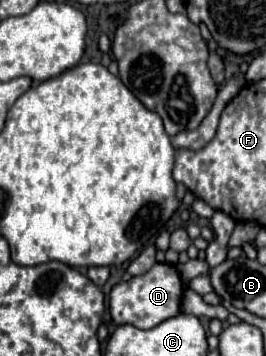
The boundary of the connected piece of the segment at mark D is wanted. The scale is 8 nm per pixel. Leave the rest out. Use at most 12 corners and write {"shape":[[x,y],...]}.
{"shape":[[176,265],[112,287],[116,325],[152,329],[180,315],[184,283]]}

